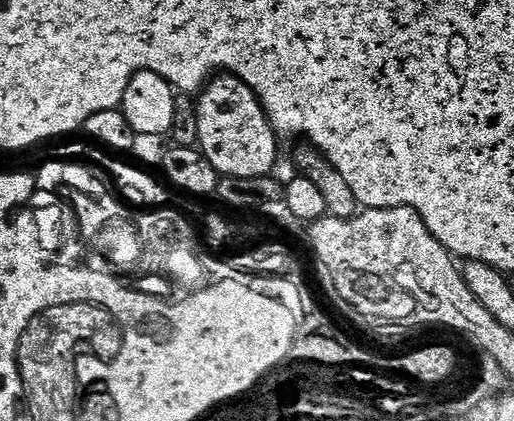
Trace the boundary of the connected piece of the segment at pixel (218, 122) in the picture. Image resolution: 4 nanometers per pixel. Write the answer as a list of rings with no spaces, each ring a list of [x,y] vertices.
[[[218,74],[202,89],[196,100],[198,109],[198,148],[206,156],[208,162],[217,170],[219,177],[234,177],[236,179],[252,179],[269,176],[275,170],[274,163],[278,160],[278,140],[276,129],[269,116],[258,101],[258,95],[239,76],[233,74]]]

